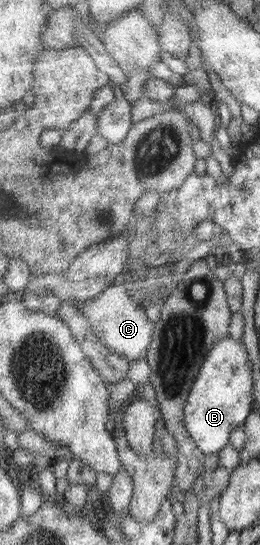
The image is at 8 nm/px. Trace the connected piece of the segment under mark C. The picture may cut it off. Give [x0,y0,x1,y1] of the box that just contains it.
[73,283,156,363]

